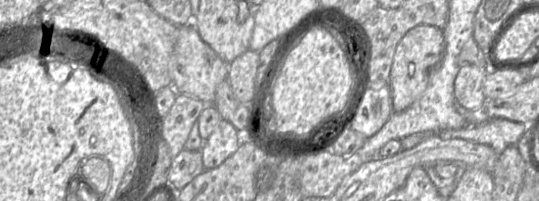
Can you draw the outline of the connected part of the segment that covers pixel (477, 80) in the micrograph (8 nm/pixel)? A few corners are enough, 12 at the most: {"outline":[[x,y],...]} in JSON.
{"outline":[[463,65],[454,81],[454,97],[467,110],[486,101],[487,69]]}

